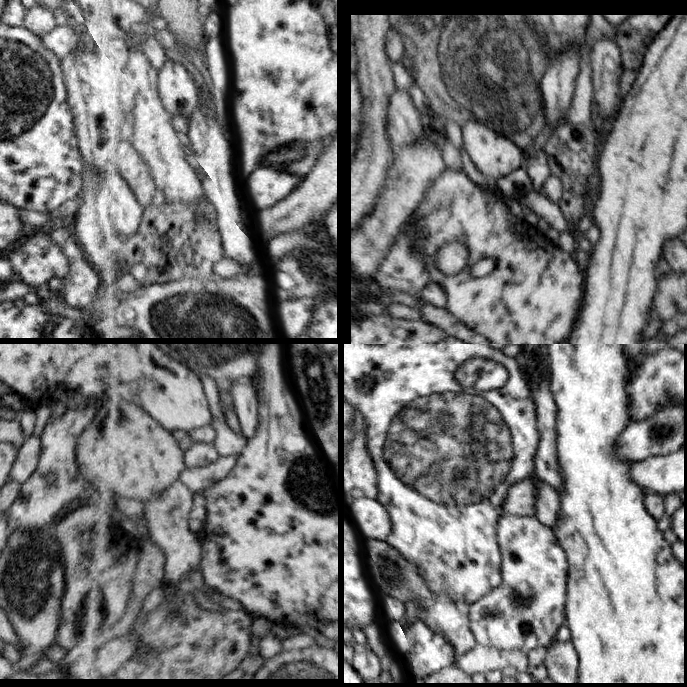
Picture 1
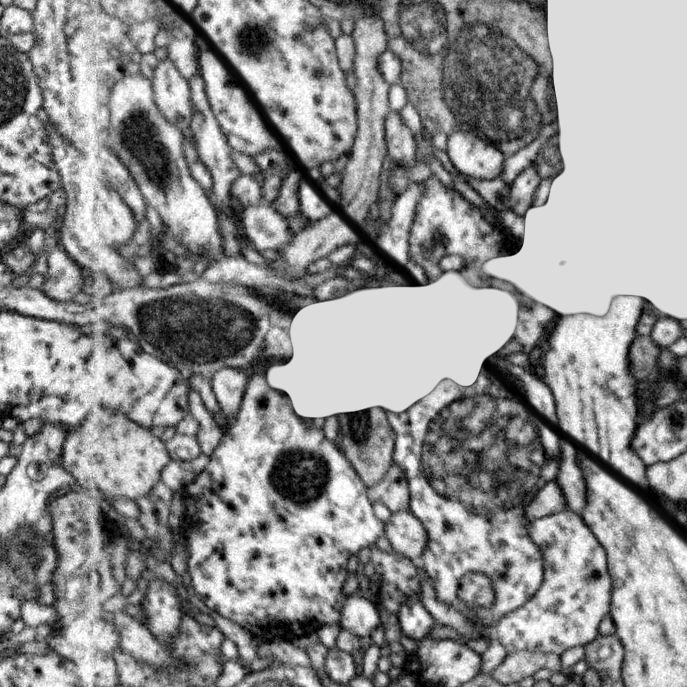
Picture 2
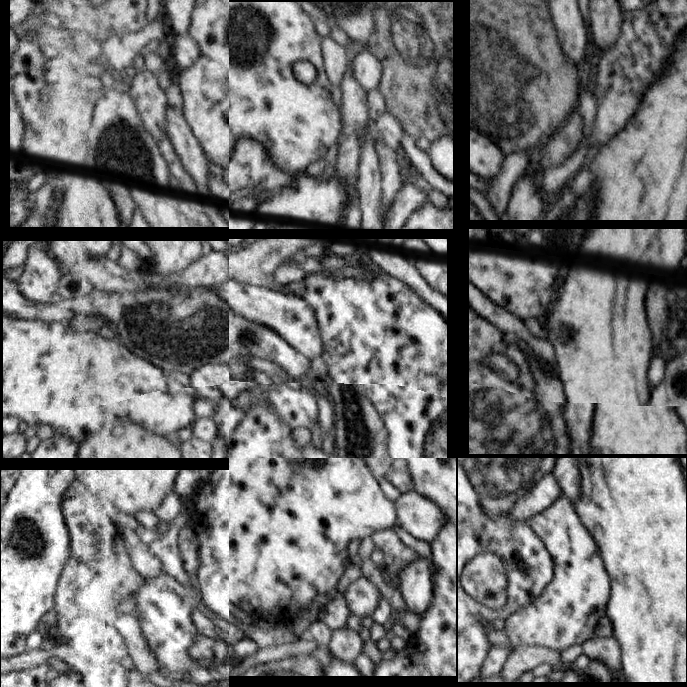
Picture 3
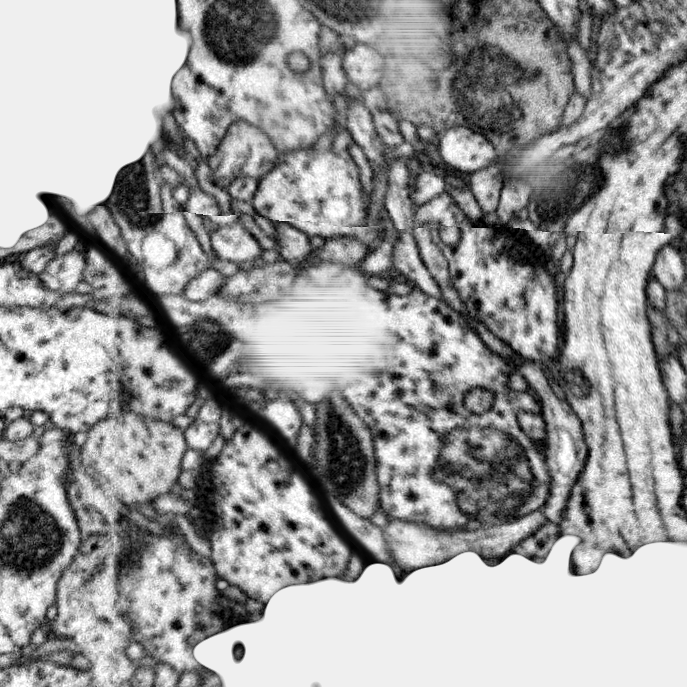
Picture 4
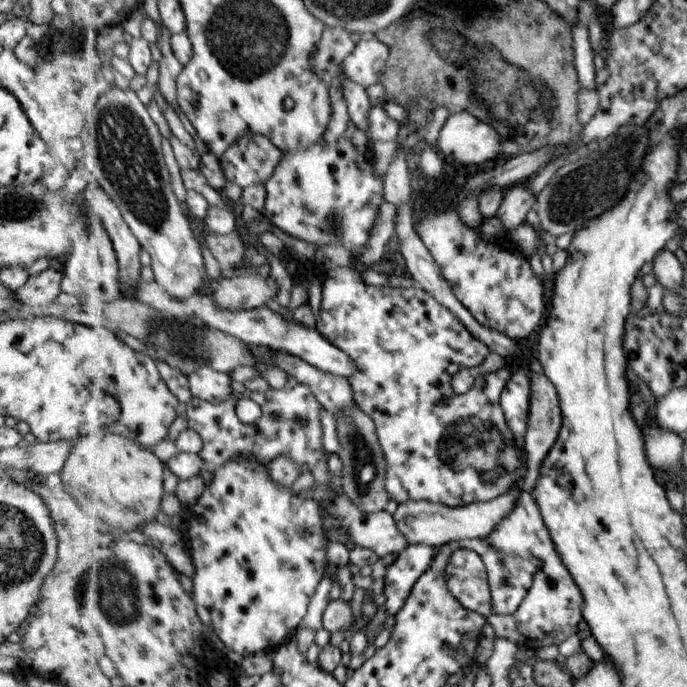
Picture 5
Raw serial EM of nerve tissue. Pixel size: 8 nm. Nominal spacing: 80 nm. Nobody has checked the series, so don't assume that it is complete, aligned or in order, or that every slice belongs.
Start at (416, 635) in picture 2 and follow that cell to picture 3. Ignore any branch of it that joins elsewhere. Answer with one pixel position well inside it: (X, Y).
(416, 587)

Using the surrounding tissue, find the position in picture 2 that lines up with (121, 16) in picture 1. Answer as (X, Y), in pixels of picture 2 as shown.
(116, 37)

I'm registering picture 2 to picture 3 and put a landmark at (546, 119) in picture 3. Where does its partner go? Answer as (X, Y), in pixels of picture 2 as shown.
(543, 121)

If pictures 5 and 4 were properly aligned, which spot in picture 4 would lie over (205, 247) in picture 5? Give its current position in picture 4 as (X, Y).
(199, 244)

